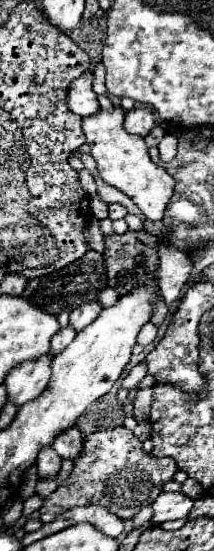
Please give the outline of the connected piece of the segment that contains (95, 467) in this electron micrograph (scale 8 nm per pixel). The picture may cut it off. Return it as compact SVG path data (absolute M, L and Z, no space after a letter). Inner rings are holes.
M126 427L94 431L86 435L84 455L74 461L74 471L68 481L44 499L44 505L40 507L40 519L42 523L50 523L72 507L92 503L100 503L114 515L130 519L162 493L164 483L170 481L176 471L178 467L174 459L144 453L140 441Z

